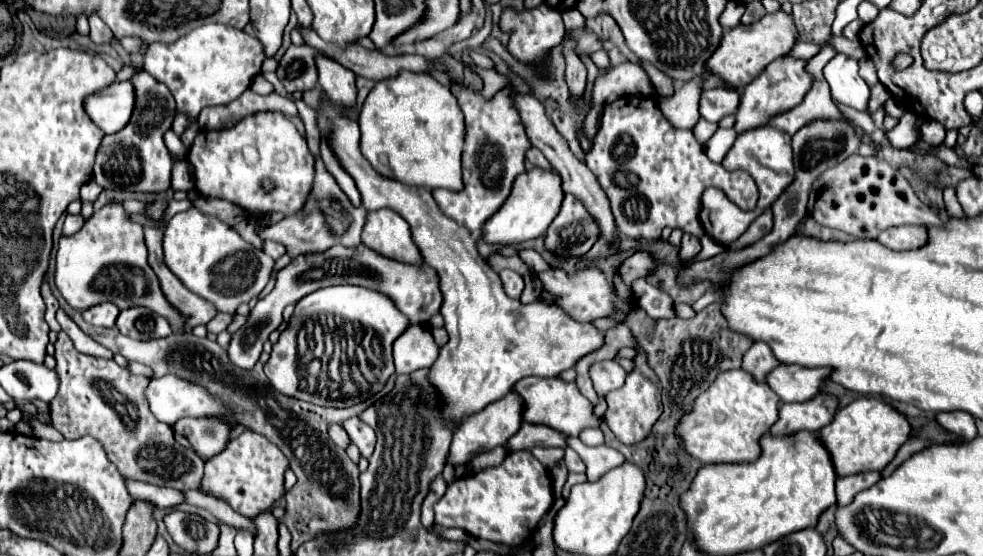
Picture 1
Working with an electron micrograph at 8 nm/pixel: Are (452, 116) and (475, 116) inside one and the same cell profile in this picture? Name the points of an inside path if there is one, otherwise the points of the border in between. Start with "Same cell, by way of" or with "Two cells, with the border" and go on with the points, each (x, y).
Two cells, with the border (431, 191), (446, 189), (457, 192), (462, 191), (464, 187), (461, 161), (466, 135), (465, 116), (460, 108), (458, 99), (451, 93), (451, 87)

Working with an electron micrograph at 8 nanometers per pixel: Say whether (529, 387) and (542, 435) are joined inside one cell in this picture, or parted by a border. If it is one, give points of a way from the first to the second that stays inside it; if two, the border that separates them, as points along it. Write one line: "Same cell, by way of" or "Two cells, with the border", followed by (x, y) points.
Two cells, with the border (523, 422), (531, 422), (533, 425), (549, 426), (554, 430), (558, 430), (558, 432), (567, 434), (567, 436)

